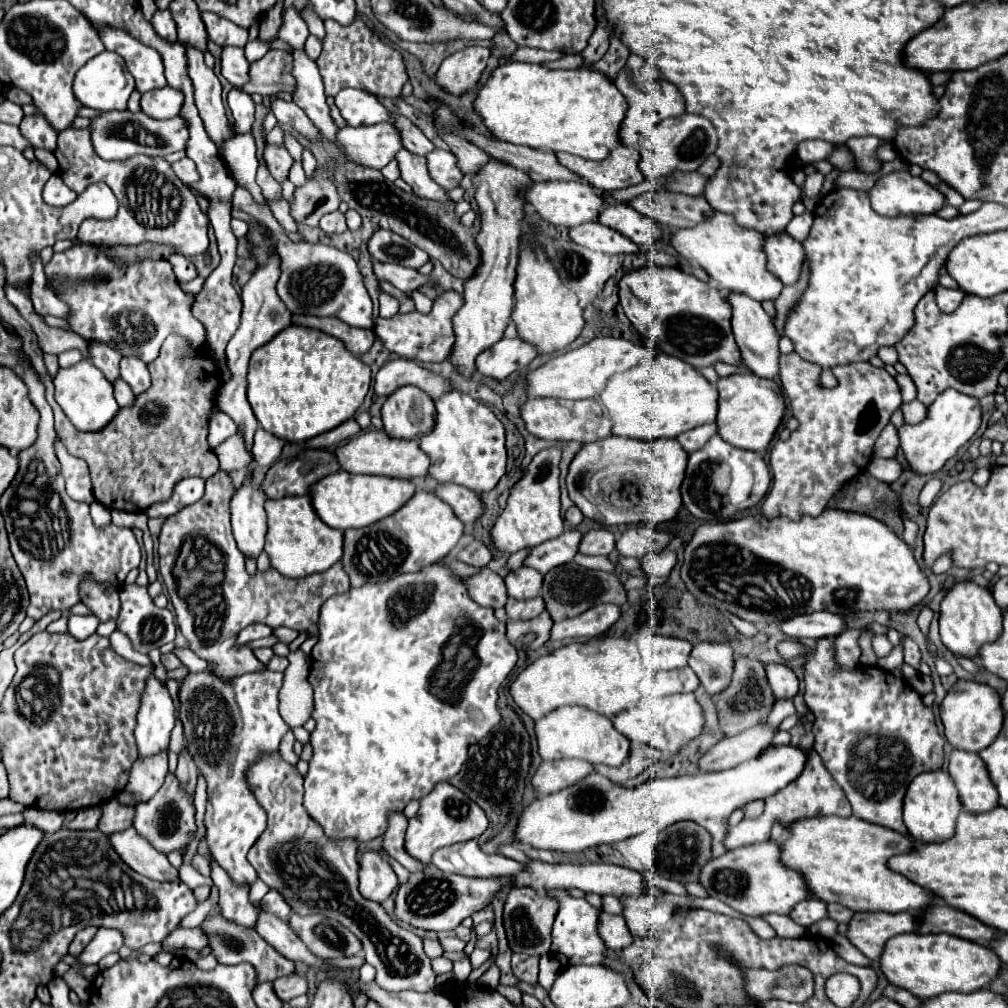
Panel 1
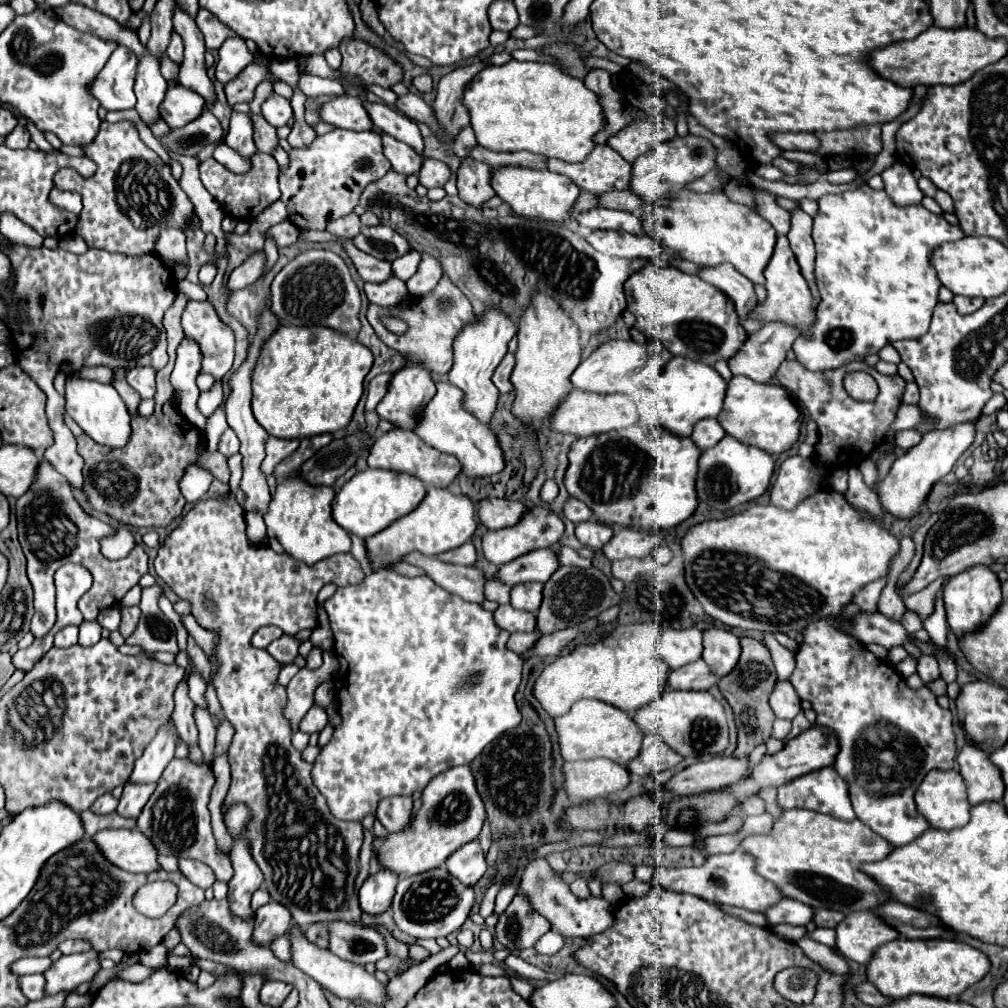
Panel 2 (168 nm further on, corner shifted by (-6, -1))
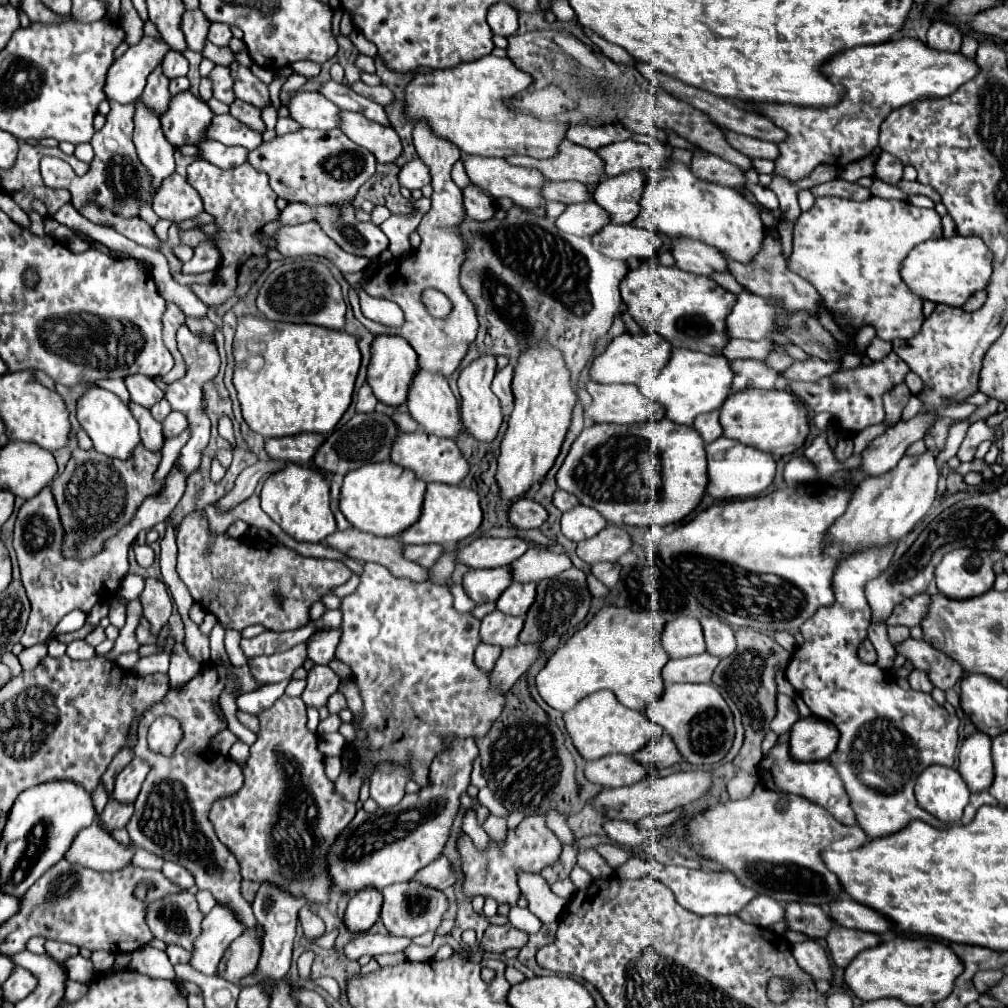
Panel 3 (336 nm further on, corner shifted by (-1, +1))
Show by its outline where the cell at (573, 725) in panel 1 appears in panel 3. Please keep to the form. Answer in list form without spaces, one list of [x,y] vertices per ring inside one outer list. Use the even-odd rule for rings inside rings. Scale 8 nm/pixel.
[[[597,691],[597,693],[587,695],[571,711],[563,713],[563,721],[573,741],[573,747],[587,761],[599,759],[611,753],[633,755],[635,751],[609,751],[609,749],[637,749],[639,751],[643,745],[651,743],[651,739],[657,739],[663,733],[663,729],[655,721],[647,719],[645,713],[623,707],[611,691]]]

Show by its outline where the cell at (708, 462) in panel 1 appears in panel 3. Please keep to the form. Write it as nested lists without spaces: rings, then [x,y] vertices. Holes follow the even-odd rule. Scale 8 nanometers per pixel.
[[[725,435],[705,445],[705,451],[707,451],[707,477],[709,477],[707,495],[711,495],[713,499],[725,501],[725,499],[755,497],[763,493],[775,477],[775,459],[769,453],[757,451],[755,447],[743,445]]]

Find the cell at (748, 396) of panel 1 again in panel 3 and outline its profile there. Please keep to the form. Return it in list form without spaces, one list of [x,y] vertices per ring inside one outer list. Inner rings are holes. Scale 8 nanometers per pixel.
[[[787,389],[775,391],[735,391],[721,407],[721,427],[727,437],[767,451],[773,457],[795,453],[809,435],[809,417],[805,405]]]

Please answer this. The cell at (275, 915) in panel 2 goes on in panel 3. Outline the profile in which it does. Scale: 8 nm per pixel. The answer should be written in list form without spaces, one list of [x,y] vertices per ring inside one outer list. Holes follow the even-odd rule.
[[[259,925],[251,927],[251,931],[243,931],[239,939],[231,943],[219,963],[219,975],[231,983],[239,983],[241,977],[249,975],[259,961],[263,949],[263,929]]]

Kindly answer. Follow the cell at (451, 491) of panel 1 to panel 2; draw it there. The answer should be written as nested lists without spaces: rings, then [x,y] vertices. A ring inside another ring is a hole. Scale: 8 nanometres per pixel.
[[[484,499],[480,501],[478,519],[492,531],[506,529],[524,517],[528,507],[520,501],[508,501],[508,499]]]

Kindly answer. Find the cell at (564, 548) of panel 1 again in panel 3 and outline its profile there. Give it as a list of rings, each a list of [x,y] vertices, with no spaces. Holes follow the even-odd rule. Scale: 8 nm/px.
[[[495,567],[495,569],[471,569],[465,579],[463,587],[469,593],[469,597],[481,605],[485,601],[495,601],[499,595],[513,583],[511,571],[507,567]]]

